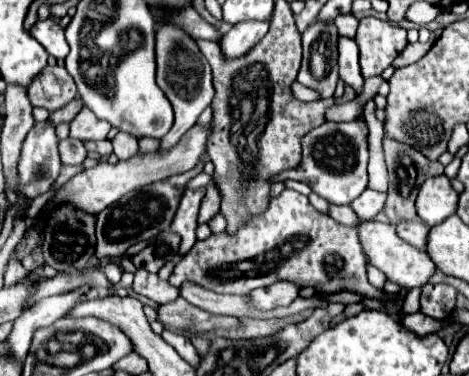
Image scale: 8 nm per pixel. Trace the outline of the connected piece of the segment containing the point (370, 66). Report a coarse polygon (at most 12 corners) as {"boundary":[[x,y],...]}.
{"boundary":[[373,16],[355,42],[363,78],[379,76],[409,44],[407,30]]}

